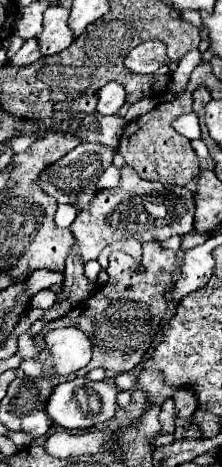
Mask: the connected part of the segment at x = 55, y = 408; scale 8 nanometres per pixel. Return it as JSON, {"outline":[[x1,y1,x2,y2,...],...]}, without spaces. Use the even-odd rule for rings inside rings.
{"outline":[[77,377,67,383,59,383,47,403,47,415,51,417,53,423,65,427,65,429,77,429,77,431,87,431,95,427,97,423,109,421,115,417,117,411,117,385,113,381,91,381,87,377]]}

